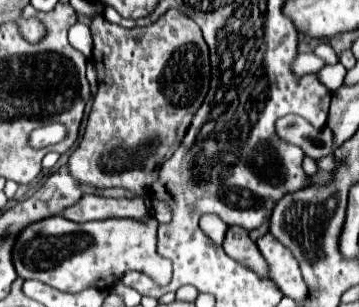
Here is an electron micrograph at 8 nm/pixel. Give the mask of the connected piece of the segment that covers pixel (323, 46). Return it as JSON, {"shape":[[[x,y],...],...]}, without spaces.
{"shape":[[[320,43],[318,47],[316,47],[316,51],[314,51],[318,57],[322,57],[328,65],[334,65],[334,63],[338,63],[338,57],[336,57],[336,53],[334,53],[334,49],[332,49],[332,45],[330,43]]]}

